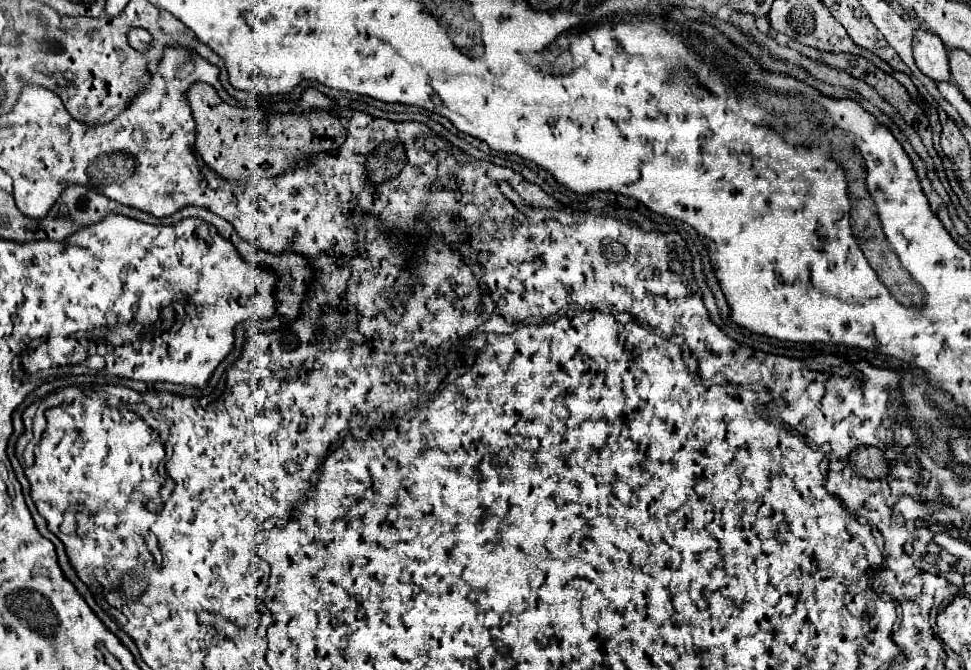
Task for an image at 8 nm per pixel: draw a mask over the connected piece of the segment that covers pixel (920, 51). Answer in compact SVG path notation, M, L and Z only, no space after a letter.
M920 29L912 39L912 51L914 51L916 65L924 75L928 75L934 81L950 79L948 53L940 37L936 37L934 33L928 33L926 29Z

